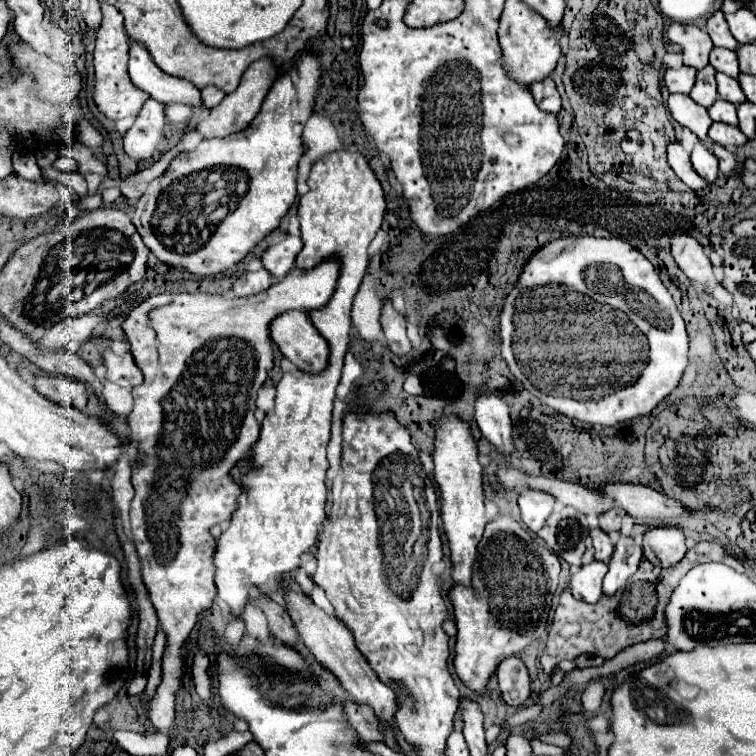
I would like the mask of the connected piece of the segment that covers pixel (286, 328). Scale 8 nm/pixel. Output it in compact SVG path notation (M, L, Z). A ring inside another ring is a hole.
M290 310L272 322L272 340L280 352L304 372L322 372L328 366L328 342L312 328L306 312Z

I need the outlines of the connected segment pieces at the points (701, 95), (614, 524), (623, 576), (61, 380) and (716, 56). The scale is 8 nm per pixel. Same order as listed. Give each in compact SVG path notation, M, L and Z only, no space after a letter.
M706 66L706 68L698 70L696 84L690 92L690 98L704 108L710 108L718 100L718 90L716 90L716 78L714 76L716 76L716 70L712 66Z
M614 508L614 510L610 510L610 512L600 514L600 516L598 516L600 528L602 528L604 532L608 532L608 534L614 532L614 530L620 530L622 516L624 516L624 510L620 510L620 508Z
M622 536L614 548L608 574L604 576L604 596L612 598L618 590L622 590L628 578L636 572L638 562L642 558L642 548L628 536Z
M38 374L34 376L34 386L36 390L60 404L74 406L78 410L86 410L86 386L80 380L68 378L68 376L48 376L48 374Z
M714 48L710 52L710 64L722 72L722 74L728 74L732 78L738 78L740 74L740 68L738 68L738 60L736 60L736 52L734 50L728 50L728 48Z

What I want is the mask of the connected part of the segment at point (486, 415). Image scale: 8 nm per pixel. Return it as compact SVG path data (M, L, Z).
M484 394L476 400L474 420L482 432L482 438L490 442L500 454L510 456L514 452L512 422L508 416L508 404L494 394Z

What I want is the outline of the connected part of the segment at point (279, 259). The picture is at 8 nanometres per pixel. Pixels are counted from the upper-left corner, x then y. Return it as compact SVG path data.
M284 236L278 244L270 246L264 252L262 264L274 278L280 280L292 270L294 260L300 250L302 250L302 240L298 236Z

